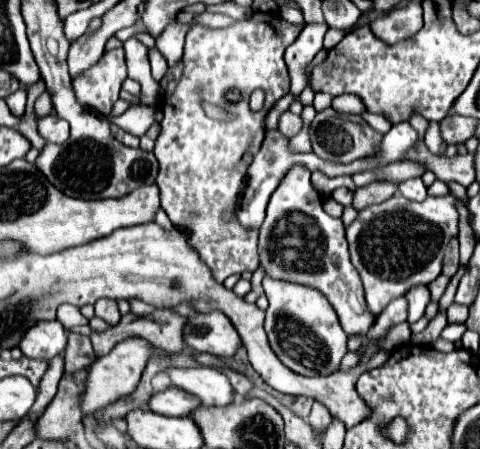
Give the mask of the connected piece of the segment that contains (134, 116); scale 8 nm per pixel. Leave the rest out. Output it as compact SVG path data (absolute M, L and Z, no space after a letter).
M130 106L122 116L112 118L114 124L118 124L120 128L124 128L126 132L142 138L146 134L146 130L154 124L162 120L162 110L160 108L150 108L150 106Z

